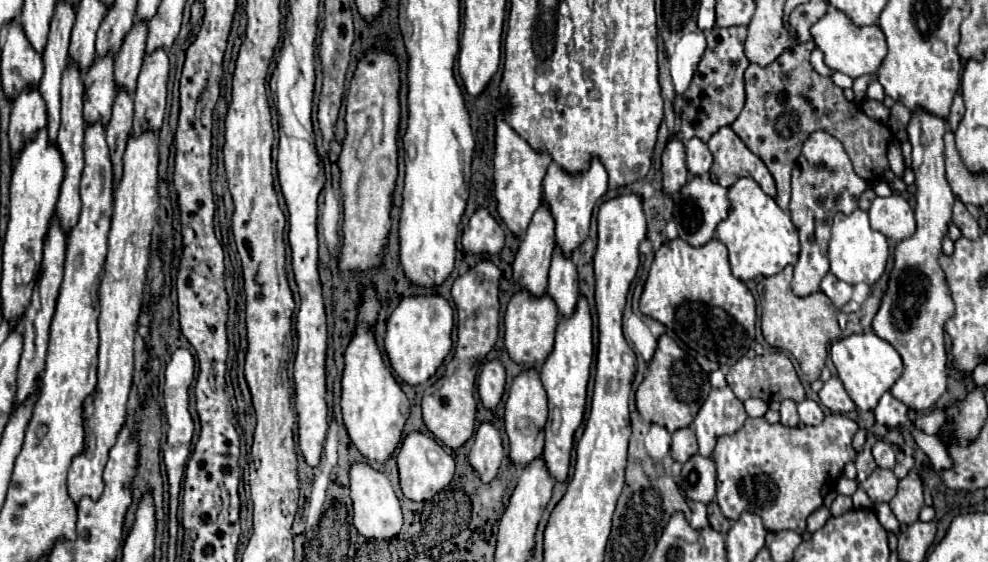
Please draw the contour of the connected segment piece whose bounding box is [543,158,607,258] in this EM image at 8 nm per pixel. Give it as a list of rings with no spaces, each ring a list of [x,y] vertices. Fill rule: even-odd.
[[[597,158],[591,160],[589,170],[583,174],[565,174],[561,168],[557,168],[557,164],[551,162],[547,176],[543,180],[543,200],[553,214],[555,242],[565,258],[569,258],[587,240],[593,208],[605,192],[607,192],[607,172]]]

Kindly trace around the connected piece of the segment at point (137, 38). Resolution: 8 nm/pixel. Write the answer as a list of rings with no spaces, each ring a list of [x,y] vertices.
[[[135,24],[129,36],[125,36],[121,52],[115,58],[115,84],[117,88],[123,88],[127,94],[133,94],[137,88],[137,78],[145,58],[145,38],[147,24]]]

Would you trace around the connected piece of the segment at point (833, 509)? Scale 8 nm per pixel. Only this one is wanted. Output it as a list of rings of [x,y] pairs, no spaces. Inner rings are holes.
[[[838,494],[829,510],[832,516],[839,516],[853,509],[853,502],[850,496]]]

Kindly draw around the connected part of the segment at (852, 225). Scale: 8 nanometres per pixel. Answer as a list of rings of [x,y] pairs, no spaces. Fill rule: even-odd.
[[[857,208],[849,216],[845,216],[845,214],[835,216],[831,226],[831,239],[829,240],[831,274],[835,274],[839,280],[843,280],[847,284],[865,282],[871,286],[883,274],[885,264],[887,264],[887,256],[889,256],[887,238],[881,232],[871,230],[865,210]]]

